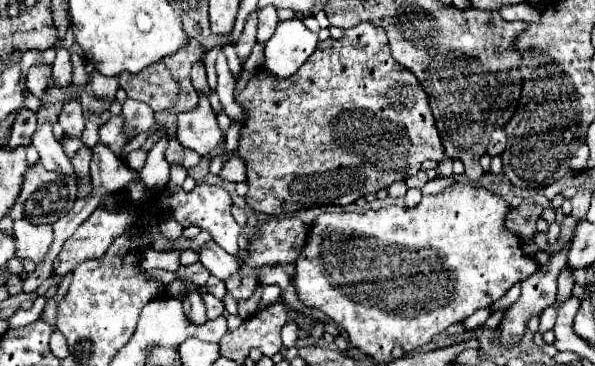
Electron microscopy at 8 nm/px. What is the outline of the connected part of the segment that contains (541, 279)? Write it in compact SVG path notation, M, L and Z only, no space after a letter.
M570 242L564 244L564 248L552 252L548 264L538 266L538 272L534 272L522 282L522 294L506 310L506 316L500 326L500 338L504 346L514 346L520 340L528 324L528 318L534 314L540 314L546 306L554 302L556 280L560 270L566 266L568 250L570 250Z

